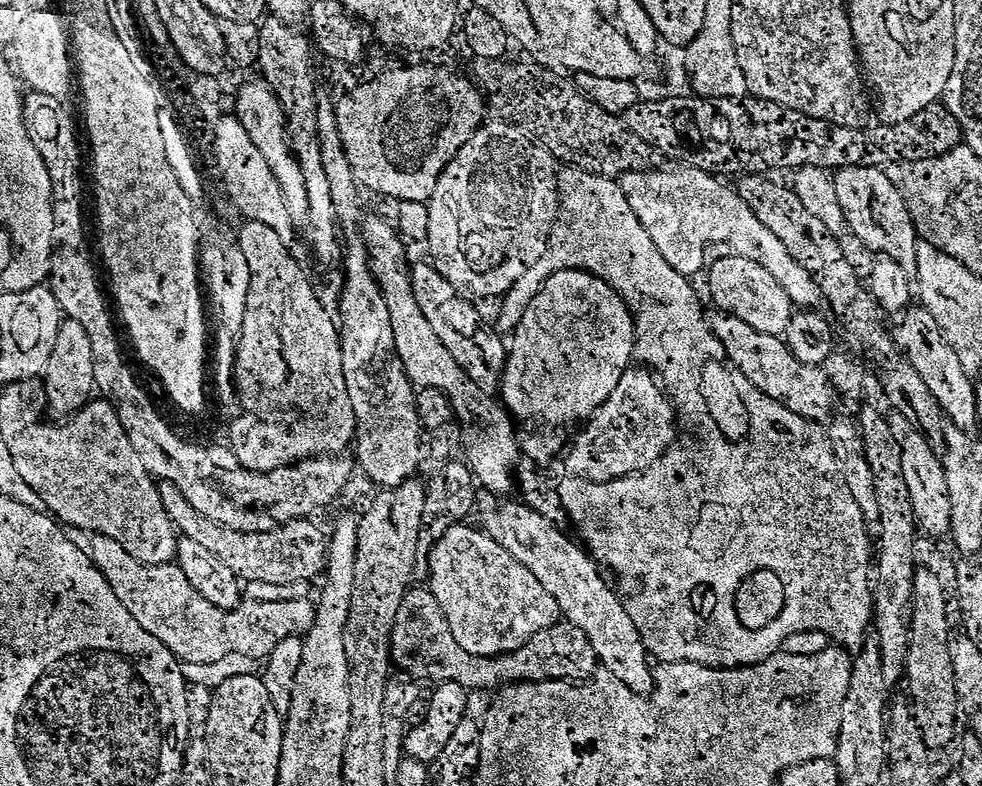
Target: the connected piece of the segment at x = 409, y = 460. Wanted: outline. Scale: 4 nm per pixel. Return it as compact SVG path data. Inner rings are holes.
M378 338L372 344L370 342L362 342L362 344L340 344L340 349L344 355L344 372L348 382L349 392L351 394L351 402L354 406L354 414L356 415L356 423L358 425L358 445L360 444L360 466L358 468L365 472L374 483L380 484L381 489L397 488L402 482L413 479L417 475L416 471L420 468L420 429L422 423L416 408L417 389L408 378L404 371L399 357L396 355L395 338Z

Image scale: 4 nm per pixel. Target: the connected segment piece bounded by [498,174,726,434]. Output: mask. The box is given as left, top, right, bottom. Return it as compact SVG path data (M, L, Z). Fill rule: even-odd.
M604 174L604 192L596 192L596 196L588 192L592 190L586 186L576 190L576 200L572 196L570 212L578 218L578 224L562 226L557 223L552 243L542 258L504 293L498 331L504 338L511 337L540 287L554 273L564 268L583 268L601 276L605 285L620 293L621 300L628 301L636 318L635 359L641 365L650 366L653 373L664 375L683 431L690 434L690 416L706 416L704 401L700 398L700 374L706 374L710 362L720 364L725 359L724 346L714 334L703 302L696 297L693 281L666 262L630 206L623 187L611 175ZM588 204L592 204L592 210L578 210L588 208Z

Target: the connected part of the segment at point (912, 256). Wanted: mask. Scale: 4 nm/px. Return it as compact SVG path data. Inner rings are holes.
M851 166L837 171L834 179L840 210L873 253L892 257L898 263L908 266L916 259L918 243L916 224L912 221L914 212L895 179L884 172L887 171L880 166L869 166L864 172L856 172Z

